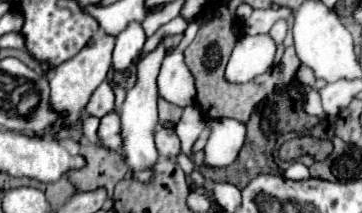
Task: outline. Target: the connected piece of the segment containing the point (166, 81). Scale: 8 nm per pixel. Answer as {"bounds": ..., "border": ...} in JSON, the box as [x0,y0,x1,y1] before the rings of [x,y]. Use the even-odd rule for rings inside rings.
{"bounds":[156,17,200,107],"border":[[[196,17],[186,27],[183,39],[172,53],[168,53],[164,57],[160,75],[156,77],[160,97],[164,97],[166,101],[170,101],[178,107],[194,105],[194,97],[196,97],[194,77],[184,63],[183,51],[193,41],[198,27],[200,27],[200,17]]]}

